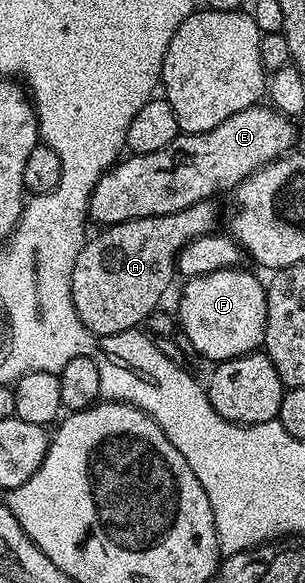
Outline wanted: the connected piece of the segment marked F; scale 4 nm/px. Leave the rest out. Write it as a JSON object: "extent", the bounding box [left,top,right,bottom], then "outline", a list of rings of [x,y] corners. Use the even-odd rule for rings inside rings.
{"extent":[177,267,267,363],"outline":[[[236,267],[190,278],[184,285],[177,325],[189,337],[196,354],[218,363],[256,352],[262,346],[267,318],[267,291],[262,280]]]}

